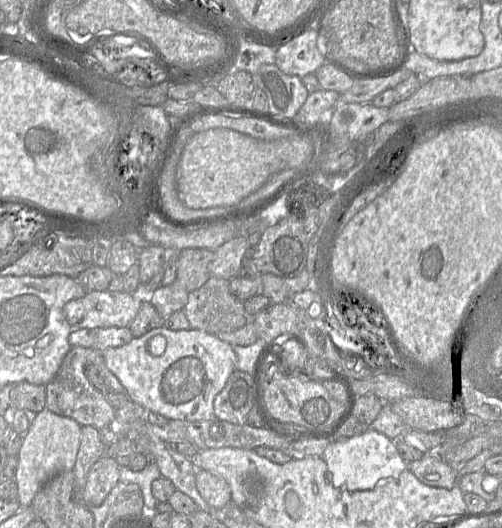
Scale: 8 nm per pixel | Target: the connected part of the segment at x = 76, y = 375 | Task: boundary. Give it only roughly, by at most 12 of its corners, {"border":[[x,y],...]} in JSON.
{"border":[[71,347],[46,386],[48,410],[81,426],[116,426],[116,410],[85,376],[95,365],[125,393],[103,351]]}

